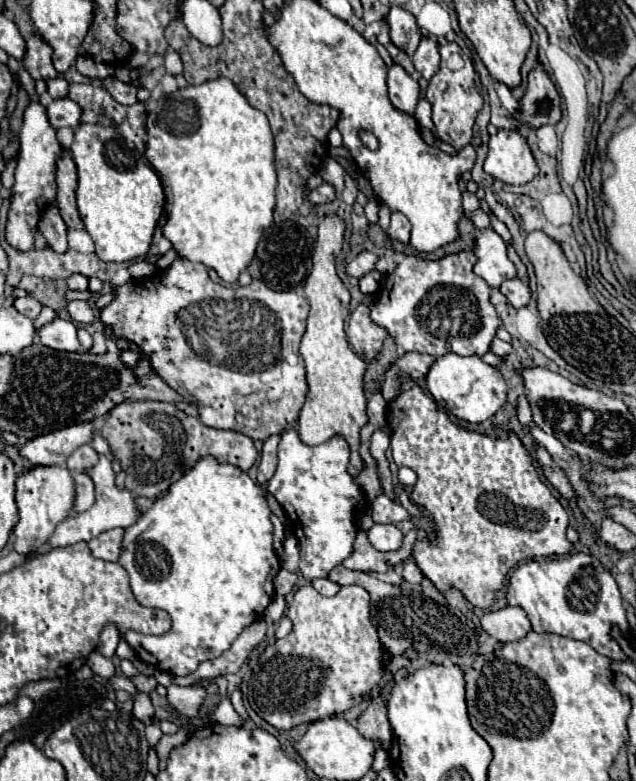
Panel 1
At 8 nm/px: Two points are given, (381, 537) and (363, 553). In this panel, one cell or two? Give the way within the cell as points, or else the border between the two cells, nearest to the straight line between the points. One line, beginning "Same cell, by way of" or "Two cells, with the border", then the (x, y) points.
Two cells, with the border (367, 533), (370, 544), (380, 552), (398, 550), (402, 545), (403, 536)

